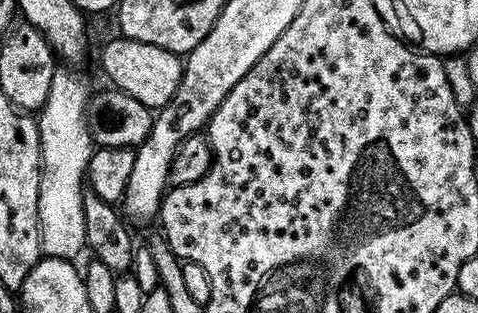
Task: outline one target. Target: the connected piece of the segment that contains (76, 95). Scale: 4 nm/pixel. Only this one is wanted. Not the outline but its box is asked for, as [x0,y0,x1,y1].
[38,68,94,259]

